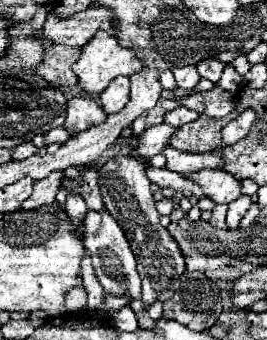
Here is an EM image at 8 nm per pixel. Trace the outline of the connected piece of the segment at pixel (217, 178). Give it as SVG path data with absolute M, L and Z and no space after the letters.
M199 170L189 178L201 186L205 196L215 204L231 204L241 196L241 182L229 176L225 170Z

